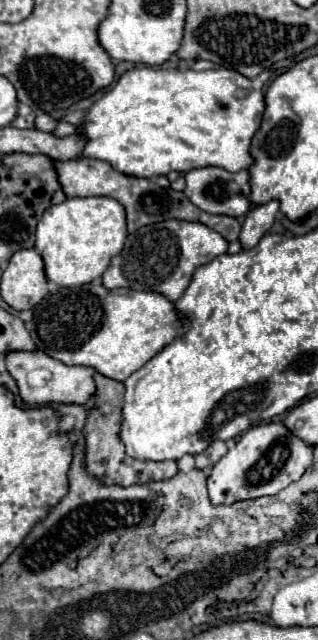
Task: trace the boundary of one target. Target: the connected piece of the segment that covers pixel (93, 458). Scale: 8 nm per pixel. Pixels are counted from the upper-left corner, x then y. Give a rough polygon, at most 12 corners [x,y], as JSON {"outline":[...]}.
{"outline":[[94,374],[86,472],[102,484],[170,480],[174,460],[140,462],[120,442],[124,384]]}

